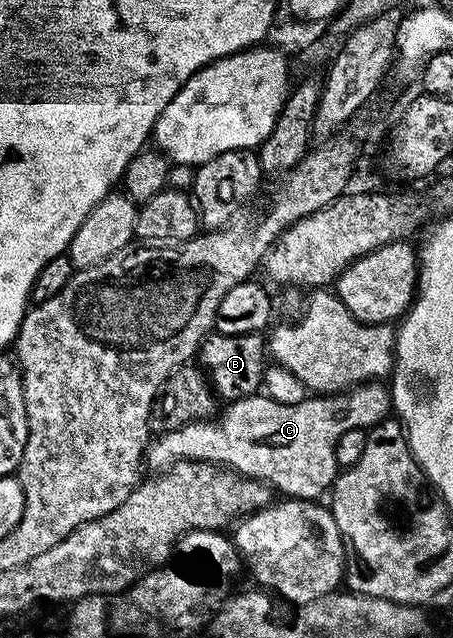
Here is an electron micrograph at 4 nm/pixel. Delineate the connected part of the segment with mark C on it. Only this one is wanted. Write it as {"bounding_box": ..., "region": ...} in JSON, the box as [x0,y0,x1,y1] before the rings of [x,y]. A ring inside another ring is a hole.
{"bounding_box":[144,382,391,501],"region":[[[381,382],[357,384],[346,392],[313,394],[308,398],[298,404],[284,404],[258,394],[226,403],[222,416],[217,414],[162,431],[161,437],[150,443],[144,463],[153,470],[164,470],[174,460],[202,460],[261,480],[282,497],[320,501],[339,475],[336,462],[339,438],[347,431],[368,430],[386,419],[391,401],[388,387]]]}

